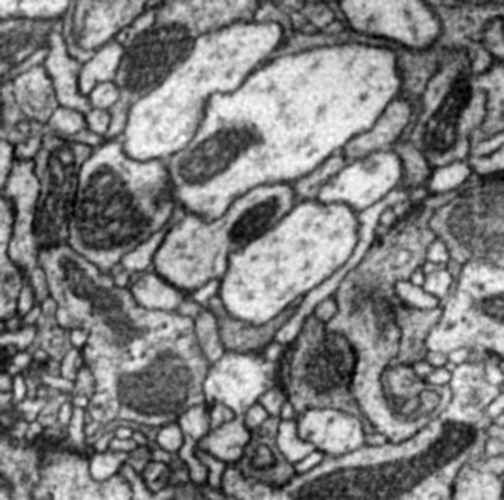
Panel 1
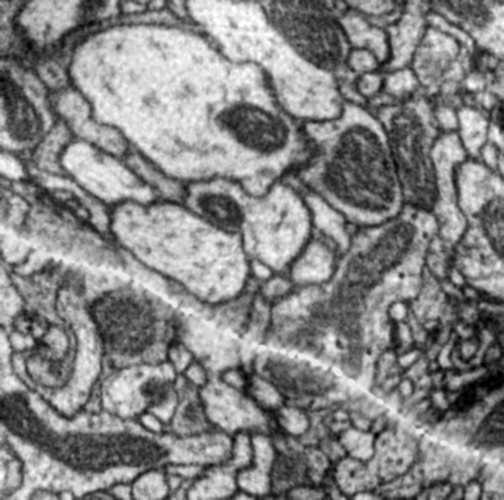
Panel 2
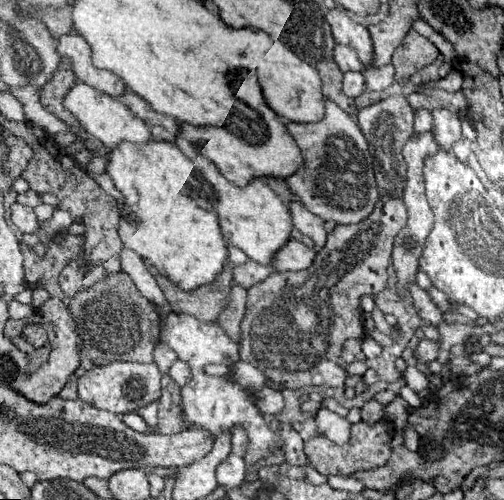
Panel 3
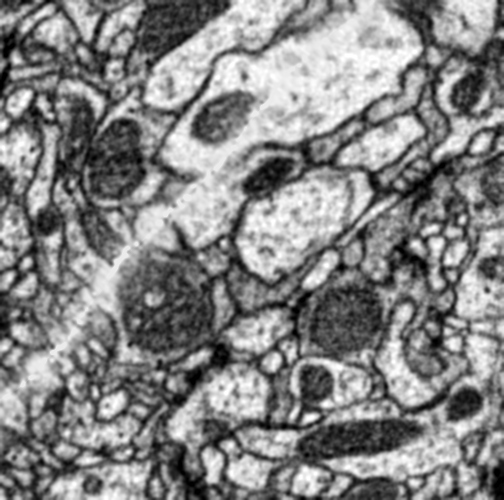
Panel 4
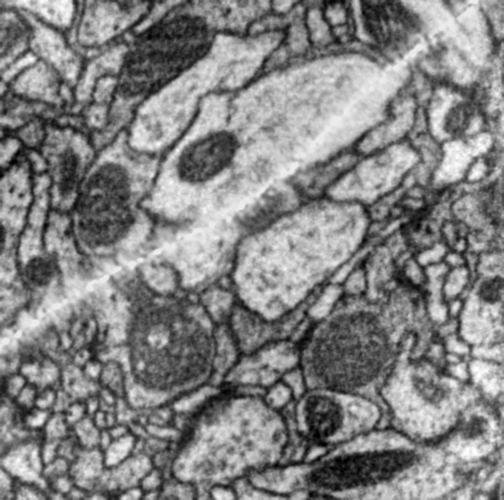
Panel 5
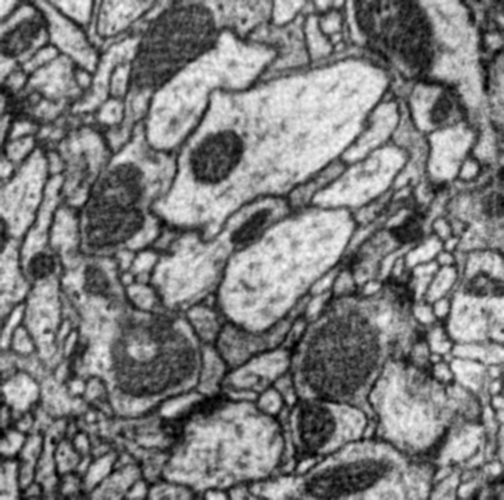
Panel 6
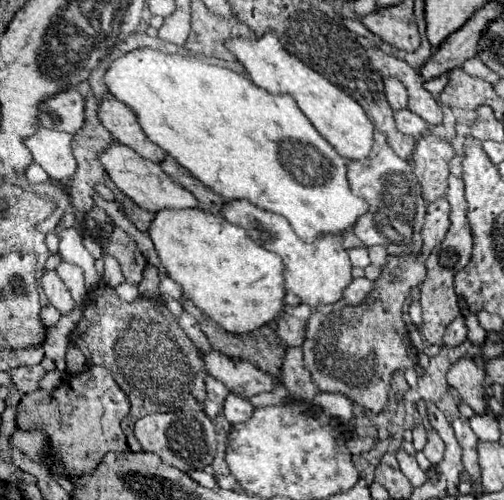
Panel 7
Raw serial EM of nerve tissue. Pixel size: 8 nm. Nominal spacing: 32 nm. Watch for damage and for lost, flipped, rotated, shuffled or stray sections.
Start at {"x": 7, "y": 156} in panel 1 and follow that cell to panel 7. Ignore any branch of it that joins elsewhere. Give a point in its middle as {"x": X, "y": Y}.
{"x": 496, "y": 152}

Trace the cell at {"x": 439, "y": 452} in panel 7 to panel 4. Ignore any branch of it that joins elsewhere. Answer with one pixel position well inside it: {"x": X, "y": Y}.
{"x": 77, "y": 385}

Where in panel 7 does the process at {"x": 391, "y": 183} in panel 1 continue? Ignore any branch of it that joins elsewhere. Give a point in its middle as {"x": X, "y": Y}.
{"x": 140, "y": 180}

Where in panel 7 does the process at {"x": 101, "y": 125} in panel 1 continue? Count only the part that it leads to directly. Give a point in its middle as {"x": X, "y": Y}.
{"x": 408, "y": 124}

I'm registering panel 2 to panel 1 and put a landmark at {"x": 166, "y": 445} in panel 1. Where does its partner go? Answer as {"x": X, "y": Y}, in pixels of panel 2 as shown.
{"x": 297, "y": 426}

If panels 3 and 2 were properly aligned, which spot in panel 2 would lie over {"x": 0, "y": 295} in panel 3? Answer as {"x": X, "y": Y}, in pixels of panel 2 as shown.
{"x": 1, "y": 329}

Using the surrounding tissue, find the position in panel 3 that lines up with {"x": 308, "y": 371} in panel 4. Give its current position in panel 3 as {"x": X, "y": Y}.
{"x": 143, "y": 378}

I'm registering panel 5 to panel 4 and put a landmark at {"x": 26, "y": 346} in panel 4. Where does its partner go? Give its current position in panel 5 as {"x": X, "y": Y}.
{"x": 39, "y": 381}

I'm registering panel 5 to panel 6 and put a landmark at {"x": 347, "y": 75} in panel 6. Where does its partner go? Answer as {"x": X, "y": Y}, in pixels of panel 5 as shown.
{"x": 352, "y": 75}

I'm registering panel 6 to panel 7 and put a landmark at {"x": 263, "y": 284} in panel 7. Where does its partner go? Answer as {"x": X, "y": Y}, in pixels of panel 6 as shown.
{"x": 235, "y": 287}

